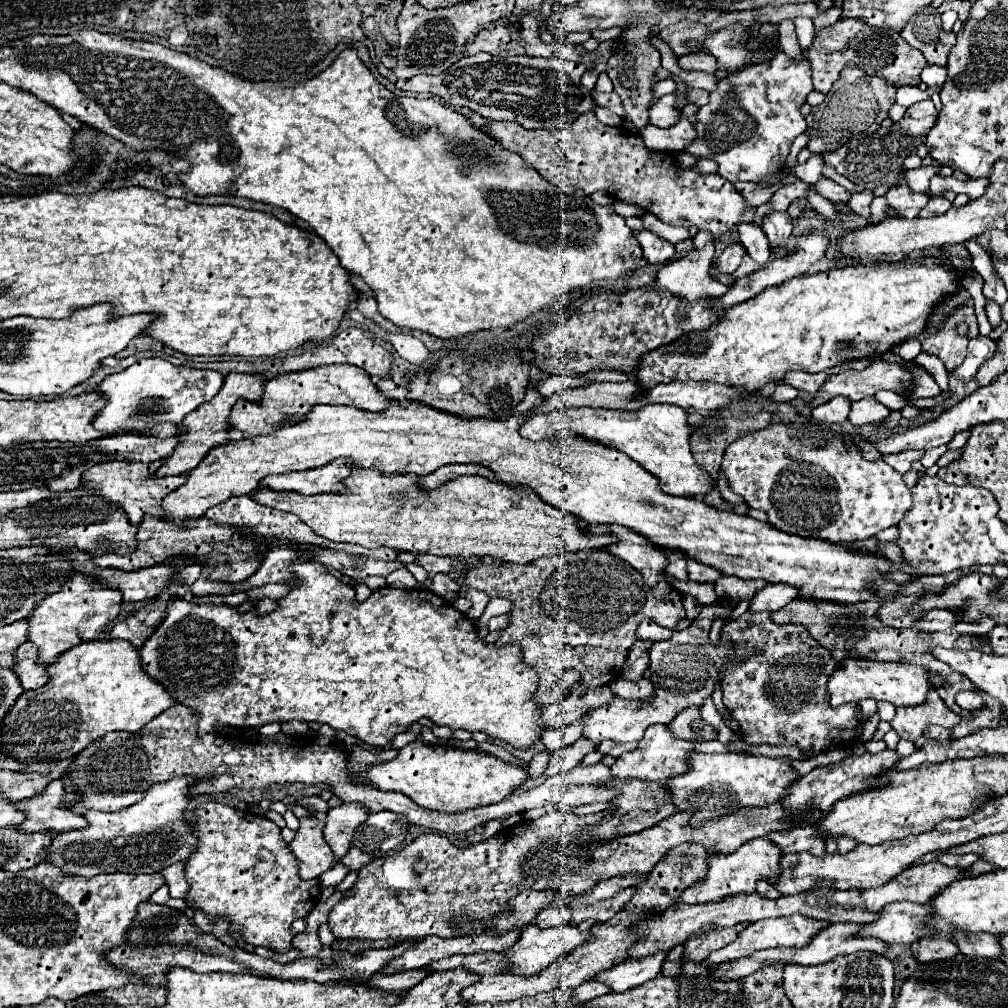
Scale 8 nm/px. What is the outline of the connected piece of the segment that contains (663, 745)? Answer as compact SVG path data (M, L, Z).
M695 720L693 722L693 732L695 732L693 740L679 740L667 730L667 726L657 724L657 726L647 728L645 730L645 740L643 740L645 744L639 744L639 748L635 748L633 752L627 752L627 754L623 754L615 760L615 764L611 766L613 778L639 778L639 780L667 782L669 778L673 778L677 774L685 774L689 770L689 760L691 760L695 744L717 740L717 730L711 724L707 724L705 720Z

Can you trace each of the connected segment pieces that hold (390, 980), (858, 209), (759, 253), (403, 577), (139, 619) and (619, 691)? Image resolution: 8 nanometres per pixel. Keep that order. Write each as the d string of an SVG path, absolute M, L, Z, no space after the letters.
M425 969L399 972L393 975L375 973L368 980L369 988L386 991L408 990L419 984L428 975Z
M861 190L861 192L855 192L851 196L851 200L847 202L847 206L851 208L853 214L859 214L863 218L869 218L871 216L871 210L869 208L871 208L873 198L875 198L875 194L871 190Z
M741 222L737 226L737 232L739 232L741 246L757 264L765 264L771 258L771 244L761 226L753 222Z
M401 568L401 570L395 570L393 574L387 576L387 586L391 586L391 588L417 588L417 580L405 568Z
M141 610L127 620L115 624L111 630L111 638L123 638L129 640L135 648L141 648L141 644L147 642L147 638L157 630L161 620L165 618L165 612L147 612Z
M617 678L609 686L611 686L613 696L625 698L625 700L649 700L651 692L653 692L651 682L645 680L645 678L641 678L637 682L631 682L631 680L625 680L625 678Z

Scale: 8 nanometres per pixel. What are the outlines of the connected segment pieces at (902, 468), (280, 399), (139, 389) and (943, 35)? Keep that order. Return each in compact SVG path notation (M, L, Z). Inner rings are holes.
M899 452L899 454L891 454L891 456L883 456L883 462L887 462L895 472L905 474L915 460L921 460L921 454L923 452Z
M331 364L319 366L303 372L291 372L285 376L277 376L265 382L265 394L261 404L251 404L241 400L231 410L231 430L239 432L243 438L253 438L259 434L269 434L283 424L301 422L307 412L317 404L331 404L331 406L355 406L367 412L383 412L391 400L383 396L383 392L371 382L371 376L361 368L351 364Z
M161 358L141 360L119 374L107 376L97 392L107 396L107 406L93 420L95 428L113 434L115 430L131 430L131 428L151 428L151 424L173 422L181 424L181 420L193 412L203 402L209 402L217 396L225 380L225 374L215 370L197 370L187 366L173 366Z
M917 12L901 32L903 40L913 44L913 48L921 50L929 64L945 66L949 50L955 46L955 34L943 32L937 26L935 14Z

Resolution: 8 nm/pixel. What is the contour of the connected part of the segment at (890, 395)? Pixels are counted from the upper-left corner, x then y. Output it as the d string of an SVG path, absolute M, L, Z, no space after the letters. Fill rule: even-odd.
M883 390L883 392L877 392L877 400L881 402L881 404L885 404L889 410L901 410L907 402L903 400L903 396L899 396L899 394L895 394L895 392L887 392L887 390Z

